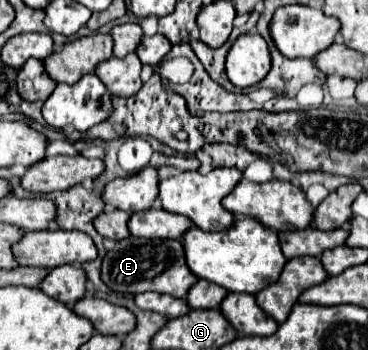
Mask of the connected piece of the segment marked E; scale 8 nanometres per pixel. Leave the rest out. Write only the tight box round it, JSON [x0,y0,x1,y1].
[101,237,197,299]

